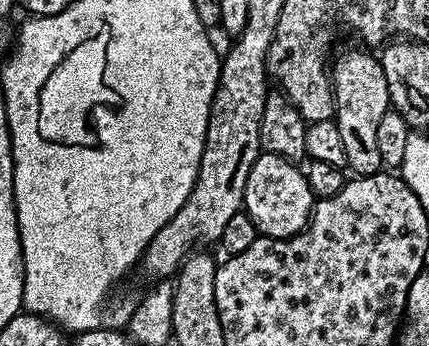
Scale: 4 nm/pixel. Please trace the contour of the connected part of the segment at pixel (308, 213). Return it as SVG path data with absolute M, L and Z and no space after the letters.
M262 152L257 157L251 172L247 176L243 210L244 213L251 216L258 235L267 238L293 238L308 226L310 218L313 217L314 205L315 199L305 179L305 171L298 163L288 162L287 159L281 158L278 154Z

